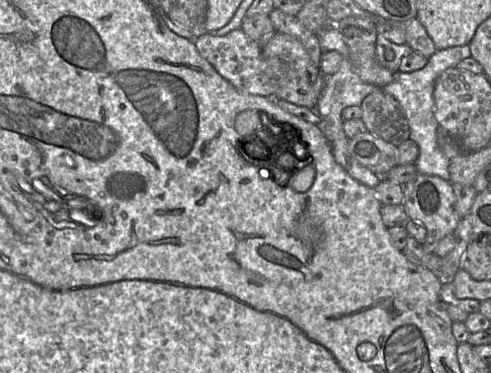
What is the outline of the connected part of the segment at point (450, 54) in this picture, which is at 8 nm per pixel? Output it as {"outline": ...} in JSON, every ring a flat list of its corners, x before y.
{"outline":[[469,45,454,46,438,50,429,58,428,63,421,69,405,73,394,72,391,83,382,89,392,95,400,103,410,127,410,139,419,147,419,156,414,163,417,172,424,175,435,175,450,181,450,160,438,145,439,124,435,118,434,87,439,75,448,68,457,67,458,63,471,56]]}

